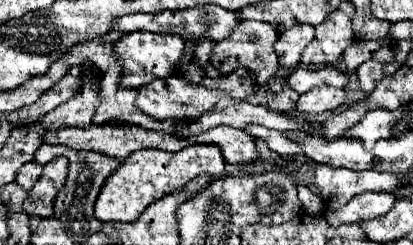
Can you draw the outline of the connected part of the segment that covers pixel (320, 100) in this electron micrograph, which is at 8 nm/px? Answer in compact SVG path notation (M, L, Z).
M322 85L300 95L296 103L296 111L306 113L306 115L320 115L324 111L334 111L344 101L346 101L346 93L342 89L332 87L332 85Z

